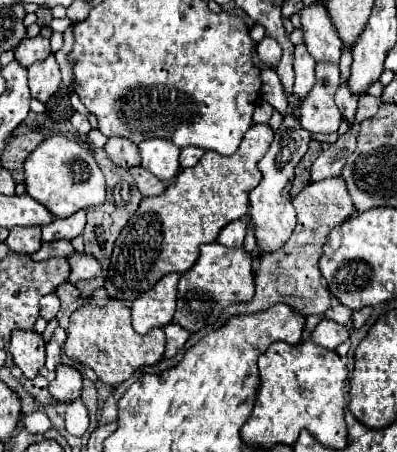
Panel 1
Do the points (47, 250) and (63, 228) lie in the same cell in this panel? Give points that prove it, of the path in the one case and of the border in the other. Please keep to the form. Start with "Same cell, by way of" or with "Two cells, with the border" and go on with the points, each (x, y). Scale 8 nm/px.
Two cells, with the border (43, 242), (59, 241), (60, 239), (71, 241)

